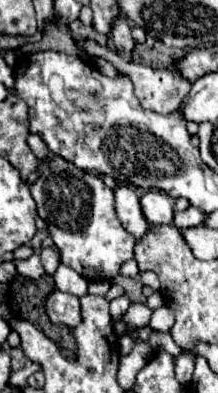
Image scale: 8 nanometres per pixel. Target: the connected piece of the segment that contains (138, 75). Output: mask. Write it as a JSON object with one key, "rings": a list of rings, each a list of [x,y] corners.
{"rings":[[[82,39],[82,41],[76,41],[78,49],[88,53],[90,57],[102,57],[106,61],[110,61],[122,75],[128,75],[136,87],[136,97],[140,101],[140,105],[146,109],[146,111],[154,111],[154,113],[162,113],[162,115],[170,115],[170,113],[176,113],[180,109],[180,101],[188,95],[188,89],[192,87],[192,83],[188,79],[184,79],[178,71],[166,71],[166,69],[152,69],[148,65],[142,65],[142,63],[134,63],[114,51],[110,51],[108,47],[100,47],[96,41],[92,39]]]}

